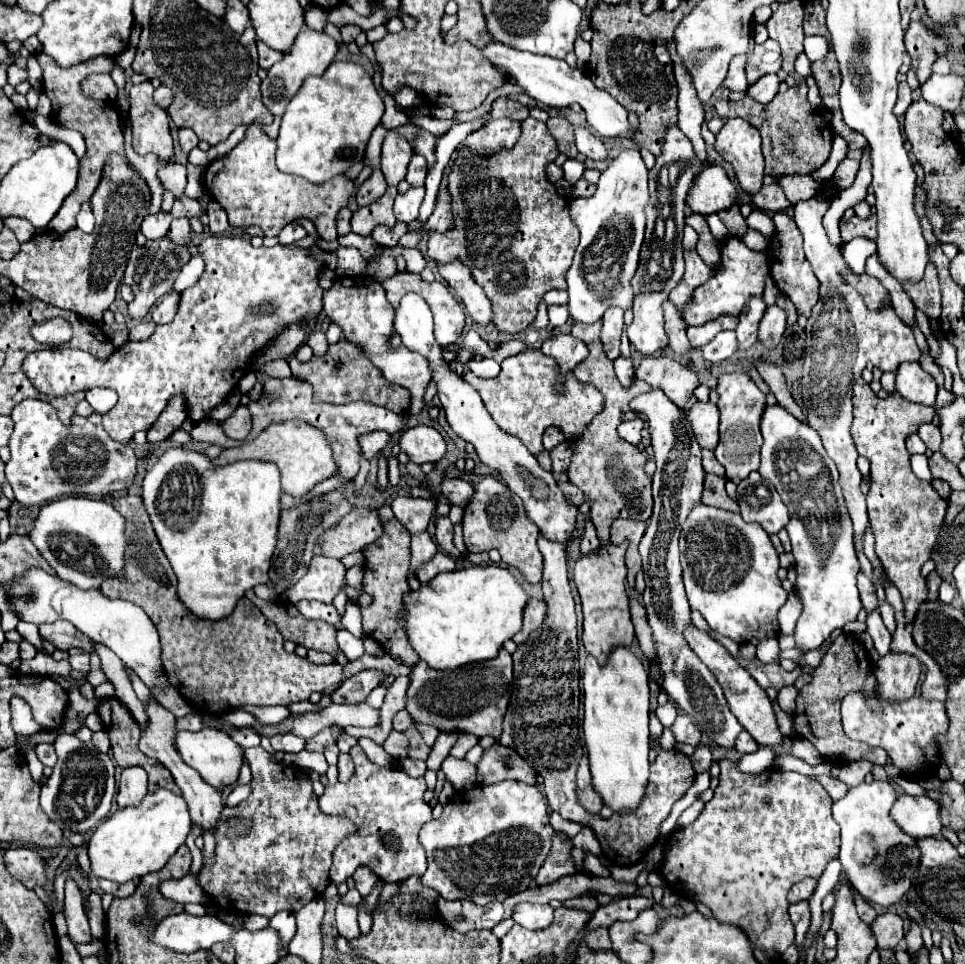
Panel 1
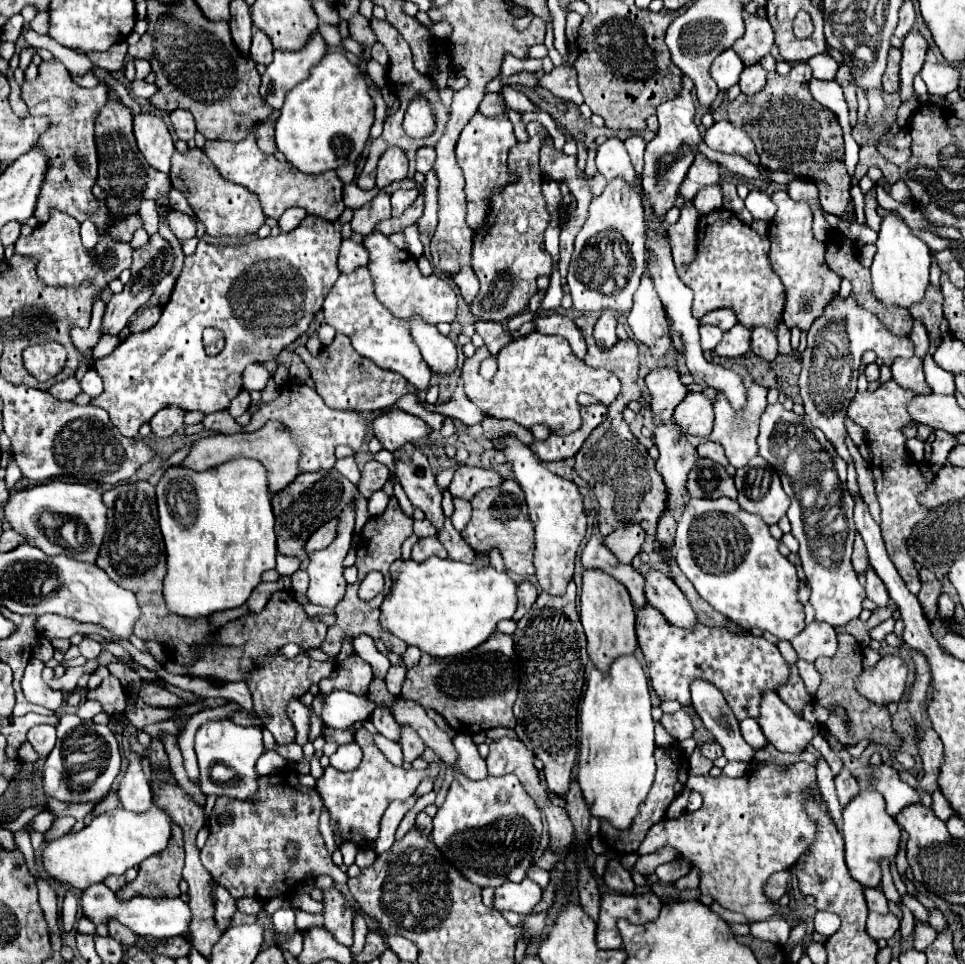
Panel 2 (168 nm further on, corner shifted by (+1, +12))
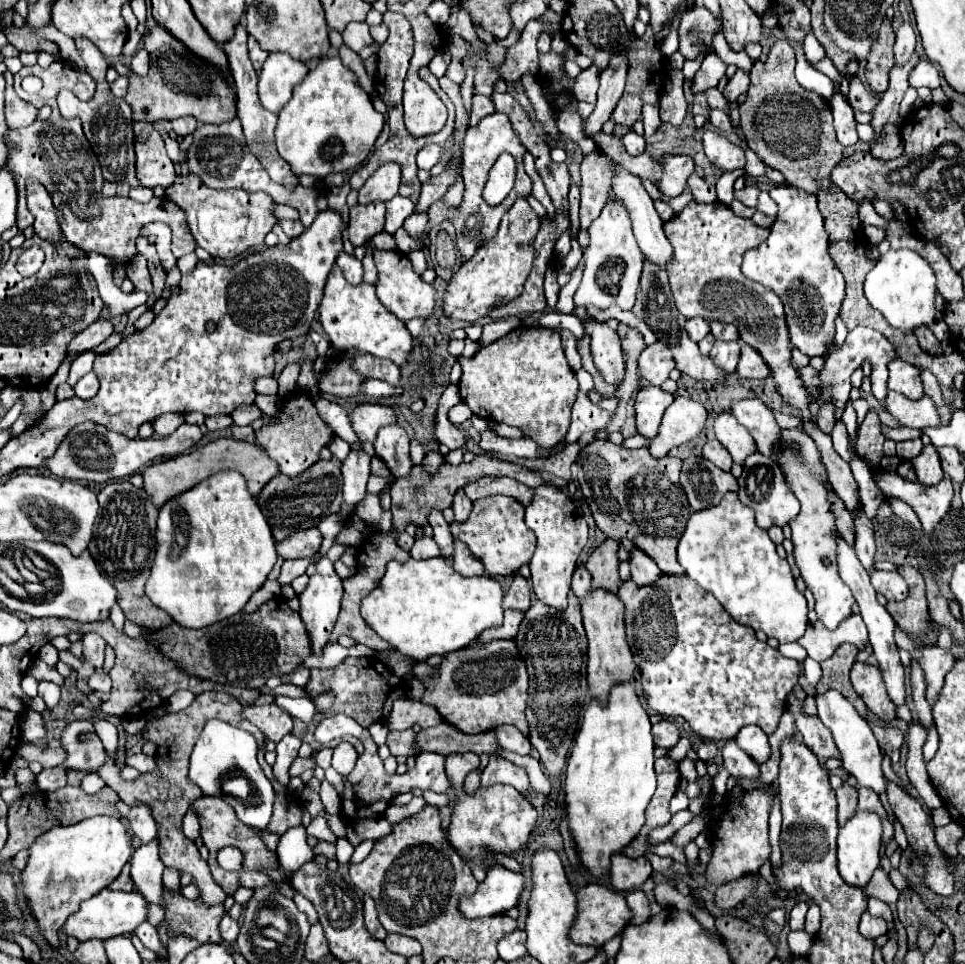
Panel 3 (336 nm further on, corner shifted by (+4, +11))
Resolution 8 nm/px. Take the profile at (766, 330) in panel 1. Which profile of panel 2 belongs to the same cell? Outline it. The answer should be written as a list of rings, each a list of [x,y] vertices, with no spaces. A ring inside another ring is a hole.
[[[766,328],[752,330],[752,352],[766,362],[772,362],[778,356],[778,340],[776,334]]]

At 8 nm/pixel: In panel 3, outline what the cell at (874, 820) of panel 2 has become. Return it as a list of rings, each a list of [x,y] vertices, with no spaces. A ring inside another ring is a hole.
[[[855,811],[855,815],[839,827],[837,837],[837,855],[839,855],[839,873],[841,877],[853,885],[853,887],[865,887],[873,875],[873,871],[879,867],[879,851],[881,851],[881,817],[871,811]]]

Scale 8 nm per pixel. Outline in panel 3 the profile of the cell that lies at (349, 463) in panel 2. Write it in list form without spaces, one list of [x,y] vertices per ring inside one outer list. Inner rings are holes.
[[[335,437],[333,439],[333,443],[329,443],[329,451],[343,463],[343,459],[349,455],[349,451],[351,451],[351,447],[349,447],[349,443],[347,441],[343,441],[341,437]]]

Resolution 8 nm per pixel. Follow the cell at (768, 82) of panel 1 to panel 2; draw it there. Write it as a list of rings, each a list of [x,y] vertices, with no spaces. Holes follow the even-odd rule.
[[[754,64],[754,66],[746,66],[740,74],[740,90],[742,94],[756,94],[764,88],[766,84],[766,70],[760,66],[760,64]]]

